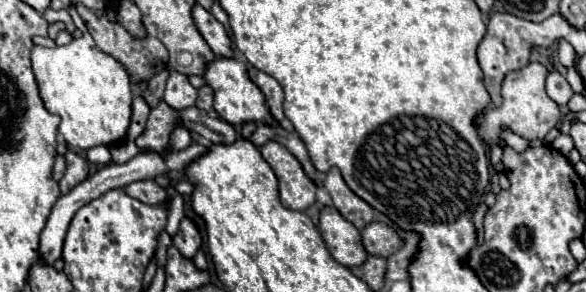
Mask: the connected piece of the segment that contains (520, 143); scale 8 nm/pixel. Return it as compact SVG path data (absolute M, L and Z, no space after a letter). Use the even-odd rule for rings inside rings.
M503 131L501 137L503 137L503 139L507 141L507 145L509 145L511 149L515 149L517 153L523 153L523 151L529 147L529 141L527 141L527 139L523 139L523 137L519 137L519 135L511 133L511 131Z

